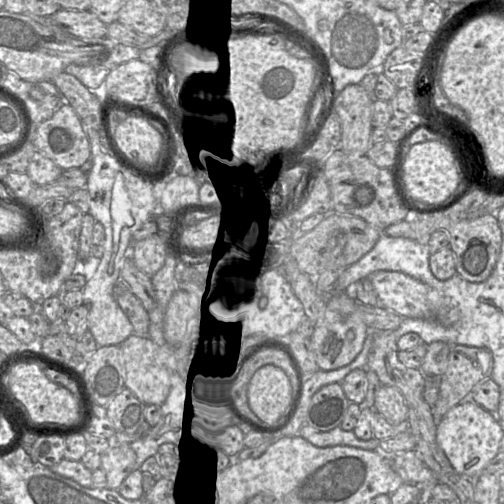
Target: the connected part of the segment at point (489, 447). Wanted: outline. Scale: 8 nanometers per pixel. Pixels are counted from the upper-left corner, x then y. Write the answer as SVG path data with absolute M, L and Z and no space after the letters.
M467 399L437 422L437 442L458 474L478 475L502 449L503 430L495 414Z

